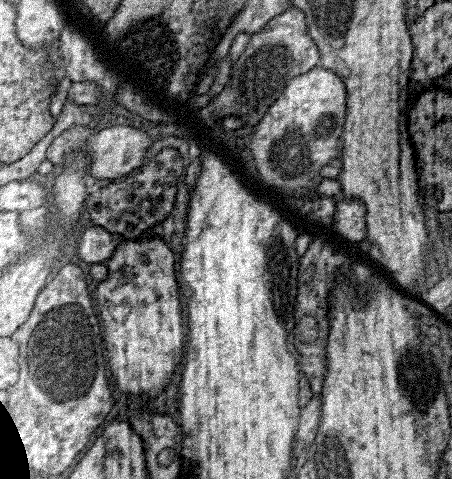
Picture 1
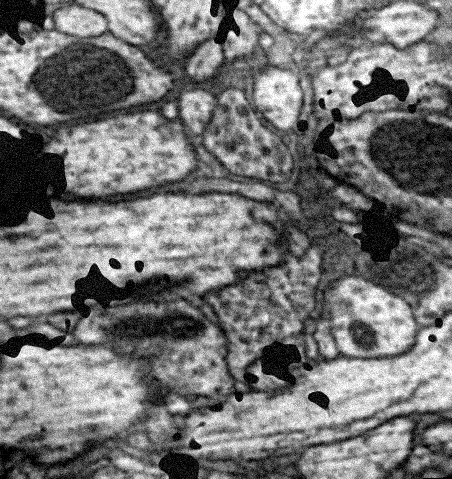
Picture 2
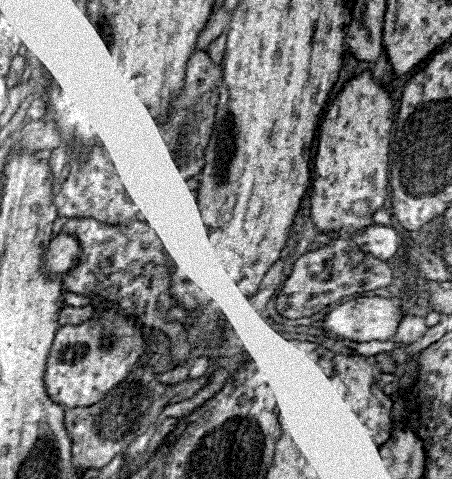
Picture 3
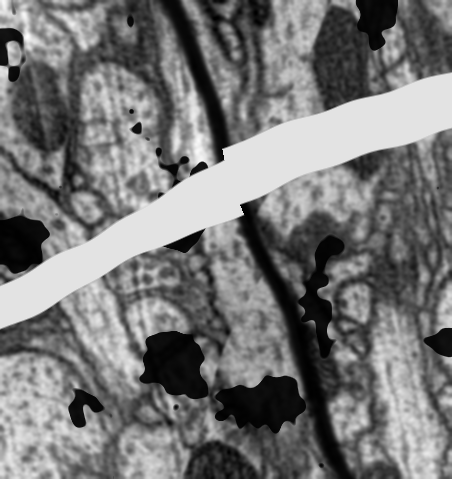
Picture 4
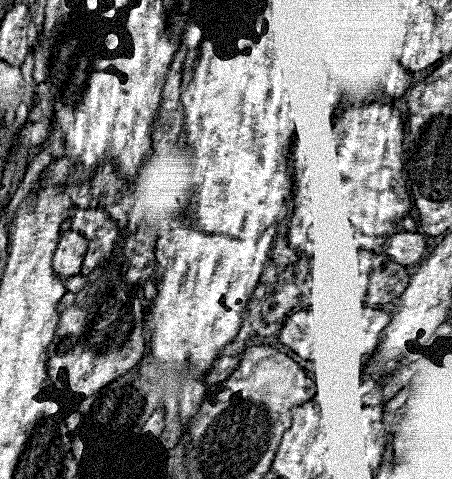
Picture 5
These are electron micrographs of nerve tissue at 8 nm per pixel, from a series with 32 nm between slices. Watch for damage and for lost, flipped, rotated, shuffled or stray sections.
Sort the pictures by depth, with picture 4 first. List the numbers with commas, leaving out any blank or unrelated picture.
4, 5, 1, 3, 2

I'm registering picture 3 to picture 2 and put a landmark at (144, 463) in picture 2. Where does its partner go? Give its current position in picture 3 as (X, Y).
(15, 108)

